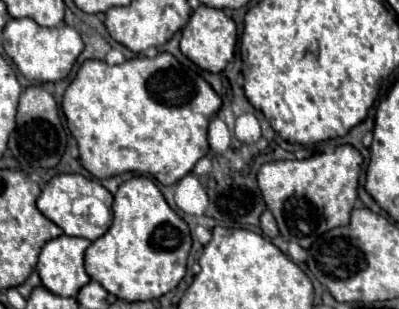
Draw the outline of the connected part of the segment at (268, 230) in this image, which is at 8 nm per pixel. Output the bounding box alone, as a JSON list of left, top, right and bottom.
[260,210,278,238]

